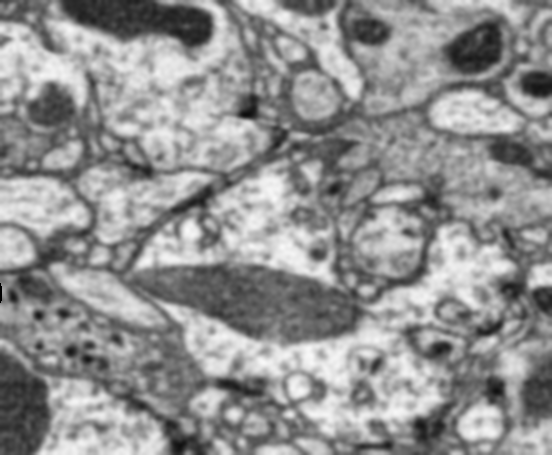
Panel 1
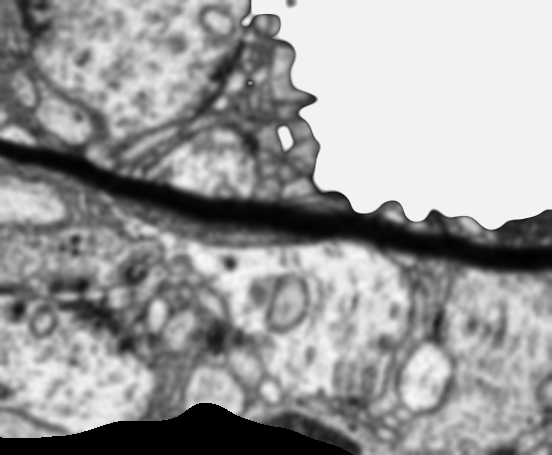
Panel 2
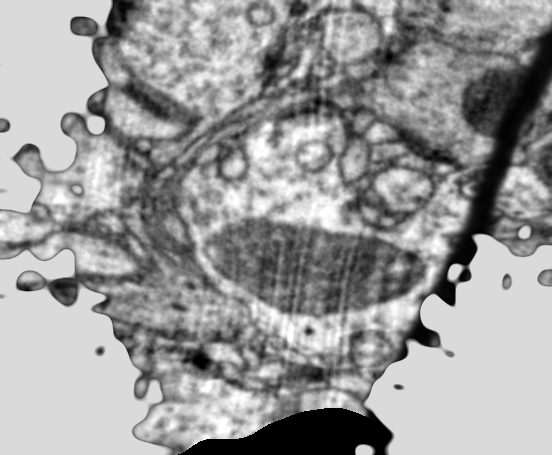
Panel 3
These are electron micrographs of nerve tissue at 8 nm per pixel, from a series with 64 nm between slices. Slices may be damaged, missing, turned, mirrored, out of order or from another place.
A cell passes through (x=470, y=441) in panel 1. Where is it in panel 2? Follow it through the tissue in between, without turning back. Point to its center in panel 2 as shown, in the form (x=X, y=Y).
(x=426, y=381)

